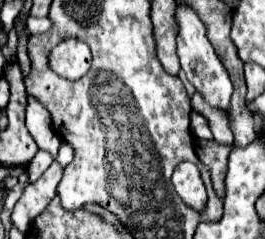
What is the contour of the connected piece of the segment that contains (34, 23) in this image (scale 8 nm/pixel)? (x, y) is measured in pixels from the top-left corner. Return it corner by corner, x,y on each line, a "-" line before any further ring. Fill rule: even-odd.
29,16
29,32
31,34
43,34
51,28
51,22
49,18
35,18
35,16

